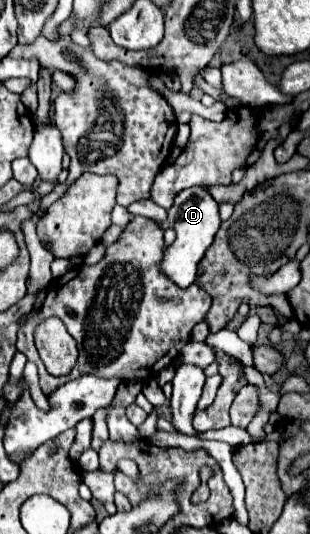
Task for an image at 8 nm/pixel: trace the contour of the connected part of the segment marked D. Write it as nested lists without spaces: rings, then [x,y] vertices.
[[[198,185],[198,187],[184,189],[184,191],[180,191],[176,195],[174,205],[168,211],[168,221],[160,223],[160,225],[162,225],[162,229],[166,229],[168,225],[172,225],[176,229],[176,241],[166,249],[164,261],[162,261],[162,269],[172,281],[176,281],[176,285],[188,287],[196,279],[196,265],[204,257],[206,249],[212,245],[214,235],[216,235],[216,231],[220,227],[218,203],[210,195],[208,187],[200,187]]]

